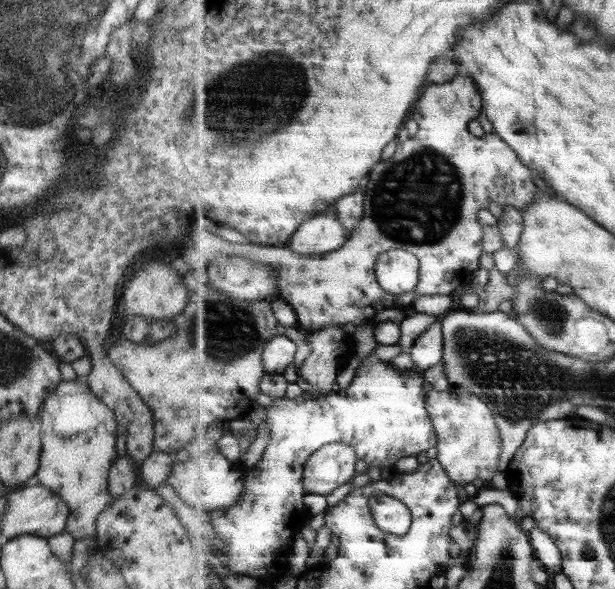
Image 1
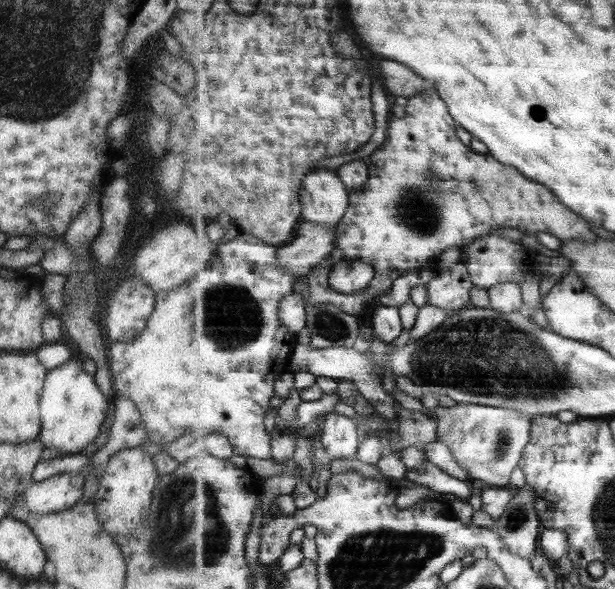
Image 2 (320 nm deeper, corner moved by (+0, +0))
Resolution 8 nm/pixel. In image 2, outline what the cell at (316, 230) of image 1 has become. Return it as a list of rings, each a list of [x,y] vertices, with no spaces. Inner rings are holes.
[[[321,169],[303,179],[303,221],[337,227],[351,204],[350,191],[336,170]]]

